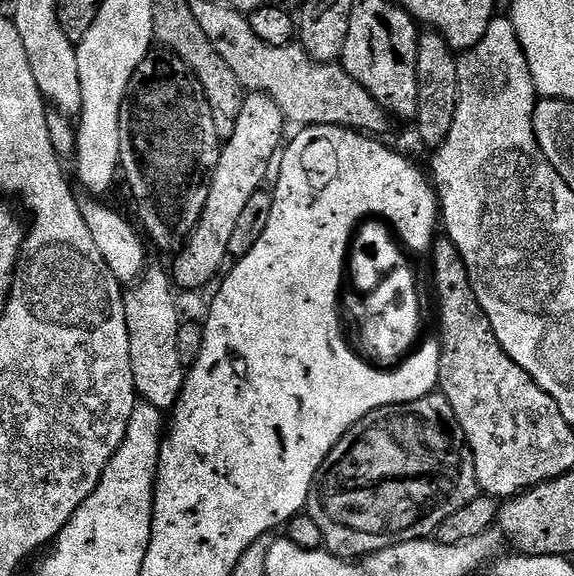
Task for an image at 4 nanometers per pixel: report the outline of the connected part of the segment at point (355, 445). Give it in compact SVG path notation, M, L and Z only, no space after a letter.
M434 392L414 402L400 402L397 406L384 406L378 410L372 410L362 422L355 423L339 440L339 444L335 444L335 448L319 468L317 479L313 482L313 490L309 494L307 512L311 516L311 520L315 520L315 524L319 524L319 532L323 532L324 549L337 558L364 560L383 548L391 548L395 544L403 544L420 538L428 539L430 536L436 535L439 524L443 524L443 520L447 520L447 516L459 512L459 508L463 508L463 504L471 504L471 500L475 500L477 497L479 497L479 487L475 476L475 460L469 443L465 441L463 428L458 424L447 396L440 392Z

